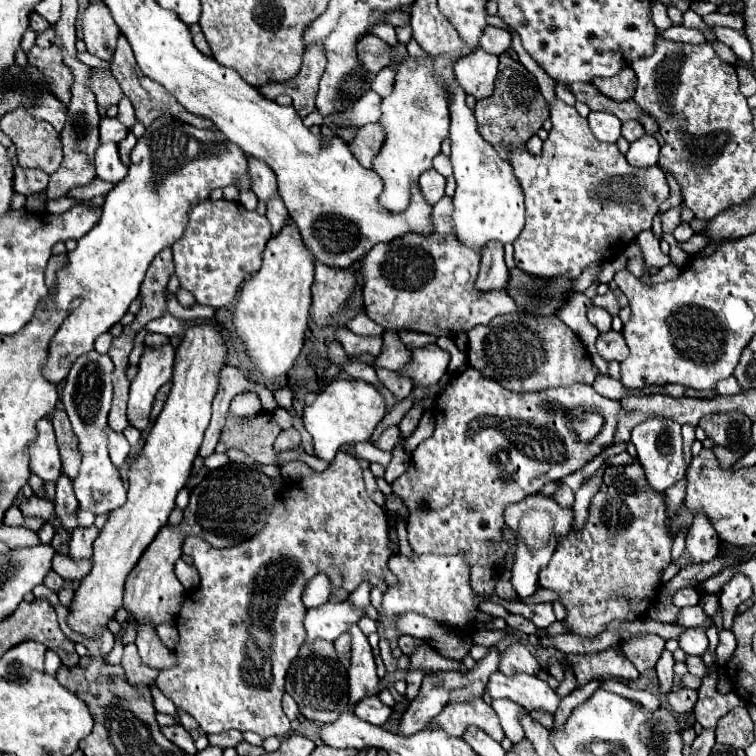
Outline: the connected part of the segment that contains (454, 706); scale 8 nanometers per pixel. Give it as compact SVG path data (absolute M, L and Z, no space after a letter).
M483 698L471 702L449 702L443 712L427 724L427 728L443 728L453 738L461 738L469 726L481 728L497 742L505 738L495 710Z

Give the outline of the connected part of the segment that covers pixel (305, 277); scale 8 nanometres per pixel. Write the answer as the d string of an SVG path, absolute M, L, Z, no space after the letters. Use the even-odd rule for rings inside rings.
M289 222L279 236L267 242L261 270L243 282L233 312L237 336L243 340L249 360L267 388L277 386L289 374L303 348L311 308L311 284L313 254L303 246L297 226Z

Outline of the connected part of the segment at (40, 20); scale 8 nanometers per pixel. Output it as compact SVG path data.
M33 12L33 14L29 16L29 28L31 28L31 30L35 30L37 34L41 34L41 32L49 30L49 28L51 28L51 24L49 24L41 14Z

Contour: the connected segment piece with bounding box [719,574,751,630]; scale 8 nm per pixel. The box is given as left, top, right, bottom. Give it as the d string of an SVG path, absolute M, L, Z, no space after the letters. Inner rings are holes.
M735 574L721 590L719 604L723 614L723 626L729 630L737 614L737 606L751 596L751 580L745 574Z

